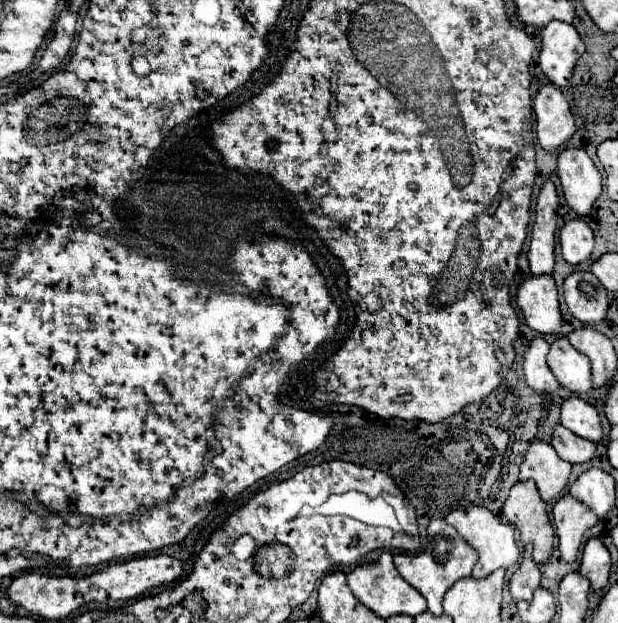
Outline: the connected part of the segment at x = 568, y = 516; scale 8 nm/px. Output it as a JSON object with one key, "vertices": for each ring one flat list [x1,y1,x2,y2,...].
{"vertices":[[570,493,560,497,554,503,552,515,554,515,556,533,560,539,562,559,568,563,574,563,580,553,580,545,584,543,586,529,596,525,598,517,588,505,584,505,582,501,576,501]]}

